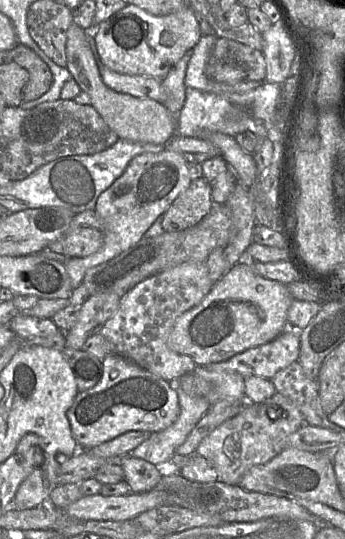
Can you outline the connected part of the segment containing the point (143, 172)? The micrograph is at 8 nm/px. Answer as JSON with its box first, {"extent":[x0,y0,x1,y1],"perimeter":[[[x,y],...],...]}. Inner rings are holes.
{"extent":[63,148,190,288],"perimeter":[[[164,148],[159,153],[147,152],[134,157],[123,174],[97,199],[94,211],[103,224],[102,247],[90,256],[70,258],[63,264],[72,288],[82,284],[88,269],[111,260],[138,243],[155,220],[164,214],[190,183],[189,163],[179,153]]]}

